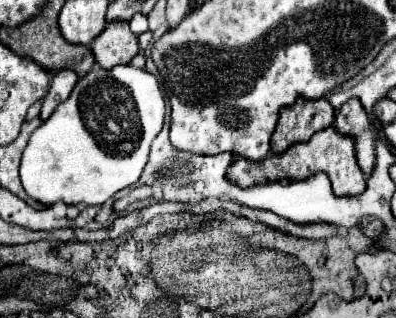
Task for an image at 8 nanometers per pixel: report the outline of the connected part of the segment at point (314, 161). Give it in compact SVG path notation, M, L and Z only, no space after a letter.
M329 126L329 128L313 134L311 140L307 140L303 144L289 146L289 150L285 150L283 154L271 152L269 158L263 158L263 162L251 162L247 158L237 158L229 166L227 178L239 186L253 186L263 180L281 180L281 178L305 180L307 176L311 176L315 172L329 174L329 178L333 182L333 192L337 196L355 196L365 190L365 178L363 178L363 172L357 166L357 158L355 158L355 140L351 136L339 134L335 130L335 126Z

